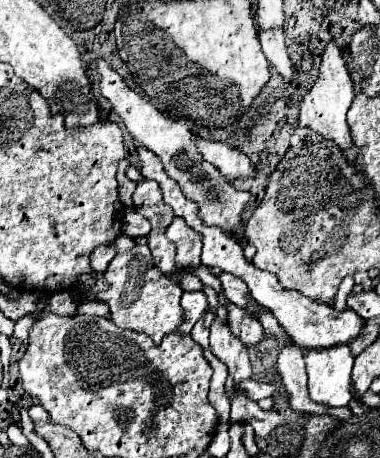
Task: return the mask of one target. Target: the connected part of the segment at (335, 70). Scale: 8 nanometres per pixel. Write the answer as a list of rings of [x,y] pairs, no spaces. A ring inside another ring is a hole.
[[[329,42],[327,48],[325,48],[325,54],[323,54],[323,60],[321,60],[319,78],[313,84],[313,88],[309,90],[309,94],[305,94],[305,98],[301,100],[299,126],[311,128],[313,132],[321,134],[323,138],[333,140],[341,148],[343,158],[349,162],[349,166],[353,166],[357,170],[357,174],[363,176],[361,162],[359,162],[359,152],[357,152],[357,146],[351,140],[351,132],[349,132],[349,126],[345,122],[345,114],[347,114],[353,98],[355,98],[355,88],[353,88],[353,80],[351,80],[351,76],[347,72],[343,54],[341,54],[341,50],[339,50],[339,46],[335,42]]]

